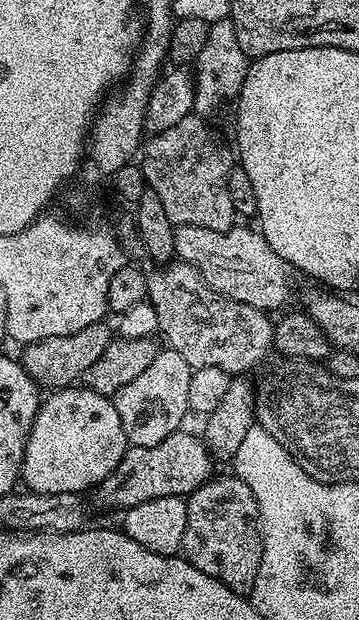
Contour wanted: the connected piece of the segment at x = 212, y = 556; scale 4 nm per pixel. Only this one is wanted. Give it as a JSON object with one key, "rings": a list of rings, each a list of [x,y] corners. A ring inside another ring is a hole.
{"rings":[[[213,476],[194,491],[187,495],[186,501],[186,532],[182,557],[191,566],[198,568],[206,576],[226,584],[235,594],[251,595],[254,588],[254,580],[258,580],[258,568],[262,564],[262,544],[264,535],[260,533],[260,513],[254,492],[246,488],[246,484],[238,477],[219,478]]]}

